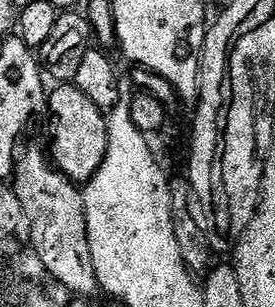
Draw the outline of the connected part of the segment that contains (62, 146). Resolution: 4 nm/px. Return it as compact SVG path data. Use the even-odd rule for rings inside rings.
M75 83L71 84L62 84L56 87L53 87L47 93L46 96L46 117L48 116L48 132L52 135L52 152L50 148L50 159L57 172L62 173L64 176L67 176L69 180L76 186L83 186L88 183L89 180L94 178L94 174L102 166L102 158L106 158L106 146L108 145L108 122L105 116L105 113L98 110L98 106L94 106L94 102L90 102L90 98L86 98L86 94L82 94L82 90L76 88Z

